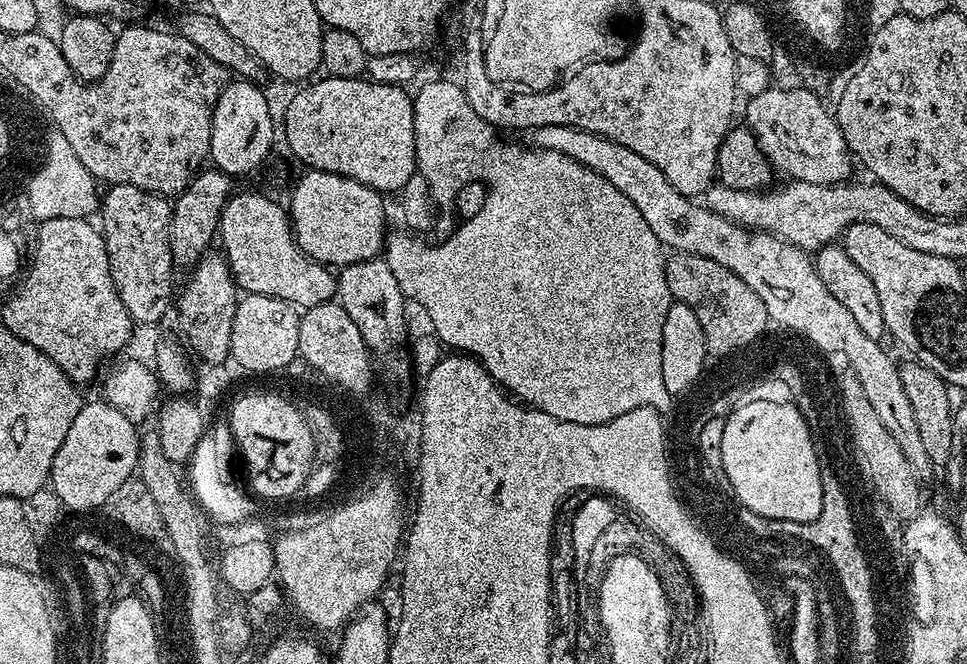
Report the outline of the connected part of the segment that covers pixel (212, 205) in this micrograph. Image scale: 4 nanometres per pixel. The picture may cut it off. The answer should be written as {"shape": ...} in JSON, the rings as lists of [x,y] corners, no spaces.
{"shape":[[[219,170],[208,171],[197,172],[187,188],[175,197],[172,204],[170,250],[172,251],[172,263],[177,269],[191,269],[213,247],[220,227],[220,215],[229,196],[234,192],[233,177]]]}

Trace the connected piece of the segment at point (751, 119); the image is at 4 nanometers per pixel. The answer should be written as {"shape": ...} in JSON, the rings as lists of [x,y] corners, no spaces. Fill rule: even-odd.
{"shape":[[[773,86],[762,94],[751,97],[743,105],[742,116],[746,119],[746,127],[756,135],[758,146],[764,151],[764,157],[777,173],[785,172],[788,180],[802,182],[818,182],[819,184],[842,184],[849,179],[854,165],[854,157],[848,150],[848,143],[842,134],[840,124],[835,115],[820,108],[810,95],[810,90],[804,88],[782,88]]]}

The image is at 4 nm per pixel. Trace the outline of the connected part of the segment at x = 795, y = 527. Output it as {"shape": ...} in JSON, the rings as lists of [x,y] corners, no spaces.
{"shape":[[[828,472],[821,482],[822,510],[818,514],[818,518],[814,518],[810,522],[790,522],[789,520],[766,518],[762,514],[753,514],[744,516],[744,521],[747,521],[750,530],[754,530],[755,533],[763,533],[764,536],[797,536],[803,537],[804,540],[811,540],[809,546],[814,548],[824,560],[828,559],[828,564],[832,567],[837,582],[840,583],[839,591],[842,596],[852,596],[851,604],[868,604],[868,568],[865,567],[864,560],[861,560],[860,550],[856,546],[856,537],[853,535],[843,492],[840,492]]]}

